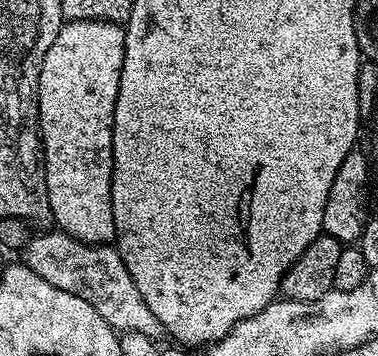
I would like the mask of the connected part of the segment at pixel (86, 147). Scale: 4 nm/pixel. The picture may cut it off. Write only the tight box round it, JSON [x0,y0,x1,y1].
[37,21,125,245]

